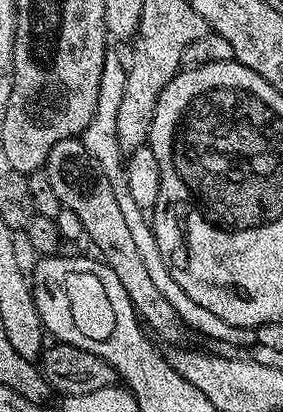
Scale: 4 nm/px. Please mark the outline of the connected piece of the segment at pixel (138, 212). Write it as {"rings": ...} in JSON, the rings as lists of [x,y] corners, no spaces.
{"rings":[[[107,50],[104,61],[104,70],[100,77],[100,96],[97,100],[96,115],[93,116],[92,123],[82,134],[82,140],[88,151],[98,163],[105,169],[108,181],[113,187],[113,195],[116,197],[116,203],[120,212],[124,214],[124,219],[128,223],[128,231],[132,231],[132,239],[136,239],[136,247],[140,249],[154,249],[156,239],[151,222],[147,214],[140,207],[136,207],[136,202],[132,200],[127,187],[127,175],[124,166],[124,151],[119,147],[119,136],[116,133],[117,112],[121,104],[121,98],[124,96],[124,88],[127,82],[127,66],[123,57],[114,51]]]}

